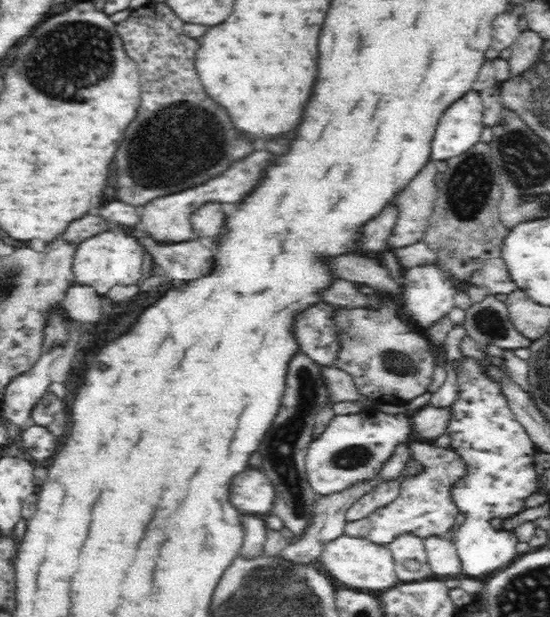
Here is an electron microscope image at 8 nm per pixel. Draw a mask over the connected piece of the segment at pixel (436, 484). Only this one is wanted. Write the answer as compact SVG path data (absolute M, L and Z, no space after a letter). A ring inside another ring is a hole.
M410 440L409 448L413 459L418 459L426 470L418 476L407 478L402 483L399 497L388 503L383 509L359 521L347 522L344 527L345 536L363 538L377 546L389 546L395 538L405 534L416 535L427 539L431 536L448 537L455 525L460 511L451 501L450 488L453 481L464 475L465 462L457 454L448 449L441 449L433 442Z

